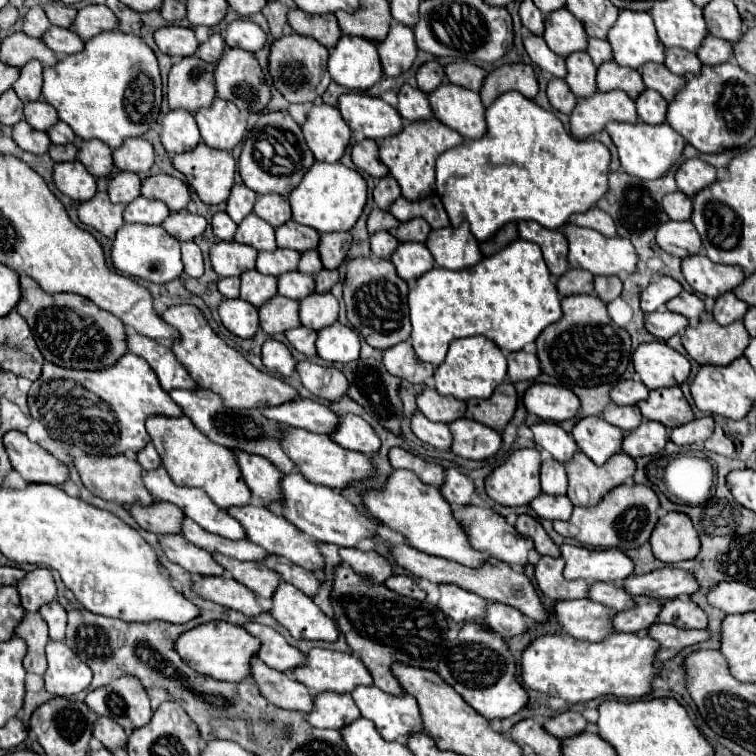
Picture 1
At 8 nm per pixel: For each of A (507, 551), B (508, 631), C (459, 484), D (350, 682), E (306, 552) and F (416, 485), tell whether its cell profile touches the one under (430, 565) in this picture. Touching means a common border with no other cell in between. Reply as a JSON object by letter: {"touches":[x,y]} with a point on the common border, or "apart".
{"A":{"touches":[506,562]},"B":{"touches":[515,608]},"C":"apart","D":"apart","E":"apart","F":{"touches":[447,558]}}

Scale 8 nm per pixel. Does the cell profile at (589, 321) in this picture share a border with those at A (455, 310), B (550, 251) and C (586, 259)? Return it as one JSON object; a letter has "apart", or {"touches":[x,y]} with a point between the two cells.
{"A":{"touches":[552,322]},"B":"apart","C":"apart"}

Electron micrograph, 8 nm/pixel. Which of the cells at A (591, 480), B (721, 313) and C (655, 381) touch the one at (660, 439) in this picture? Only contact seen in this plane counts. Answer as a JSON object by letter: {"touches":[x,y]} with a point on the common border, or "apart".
{"A":{"touches":[627,454]},"B":"apart","C":"apart"}

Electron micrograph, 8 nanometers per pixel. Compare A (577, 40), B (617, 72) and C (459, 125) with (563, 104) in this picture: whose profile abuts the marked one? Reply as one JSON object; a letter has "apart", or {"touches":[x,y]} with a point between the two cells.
{"A":"apart","B":"apart","C":"apart"}

